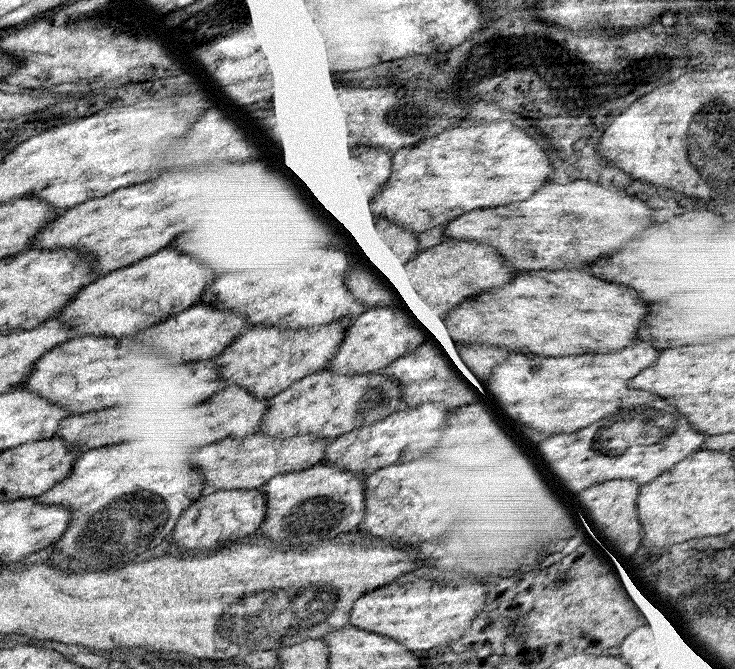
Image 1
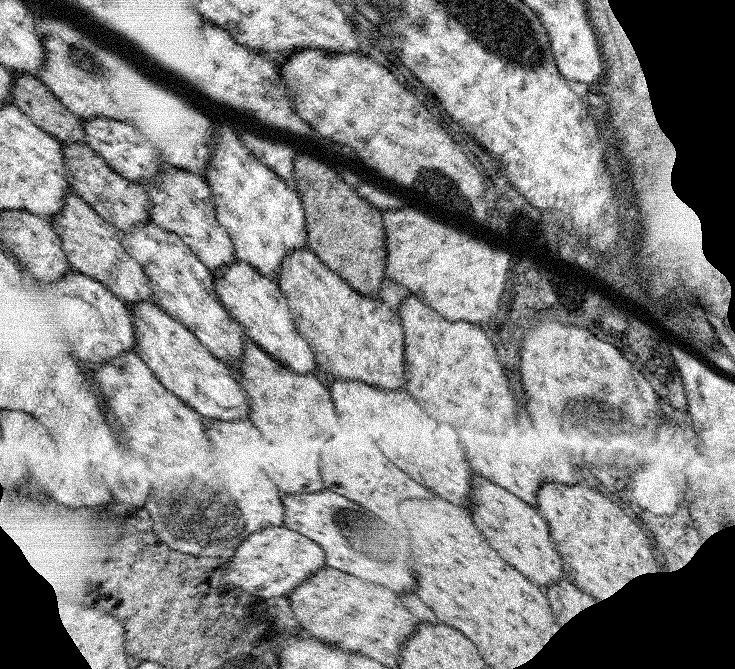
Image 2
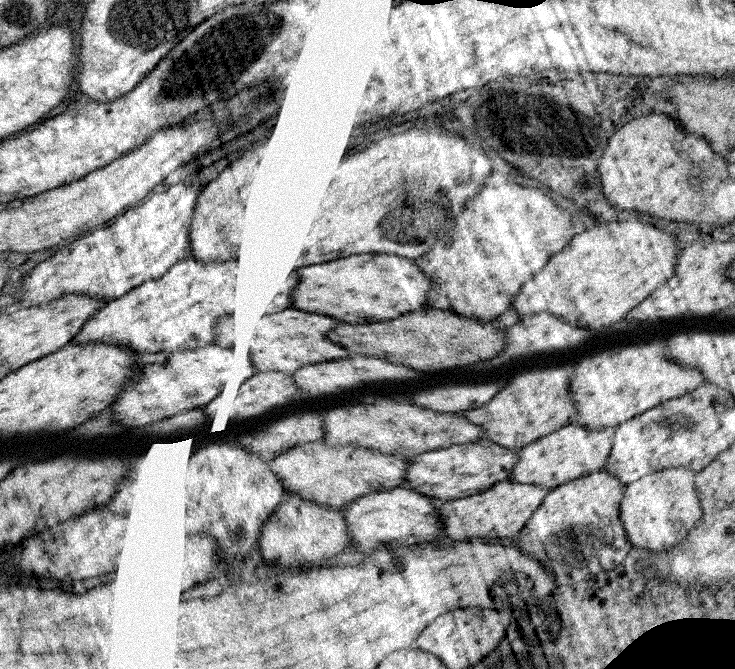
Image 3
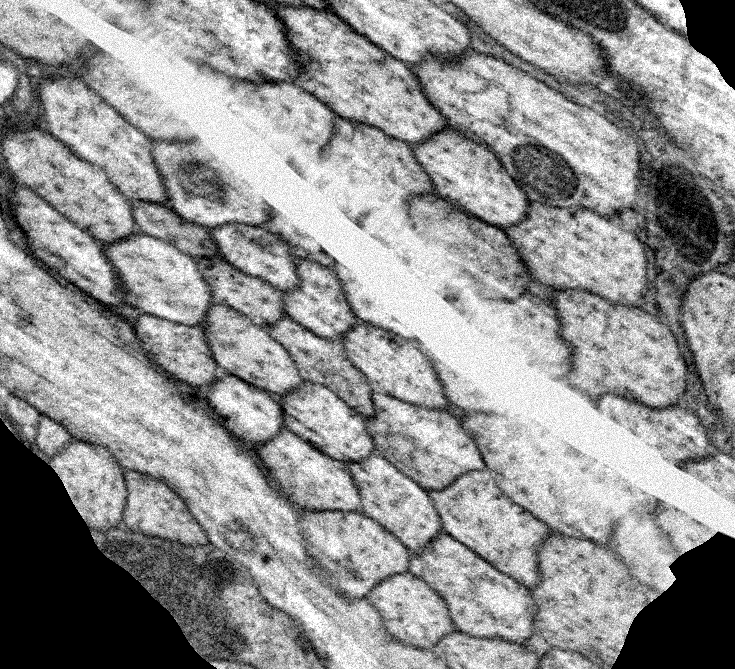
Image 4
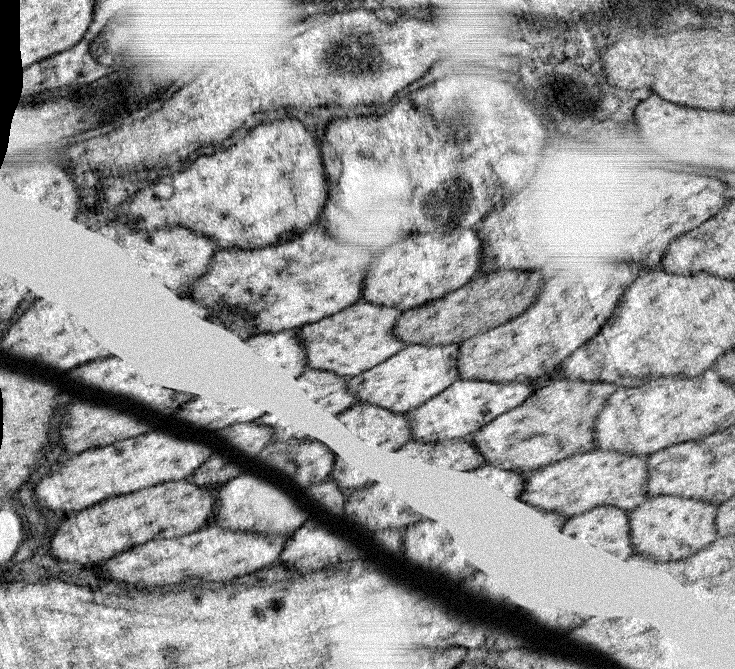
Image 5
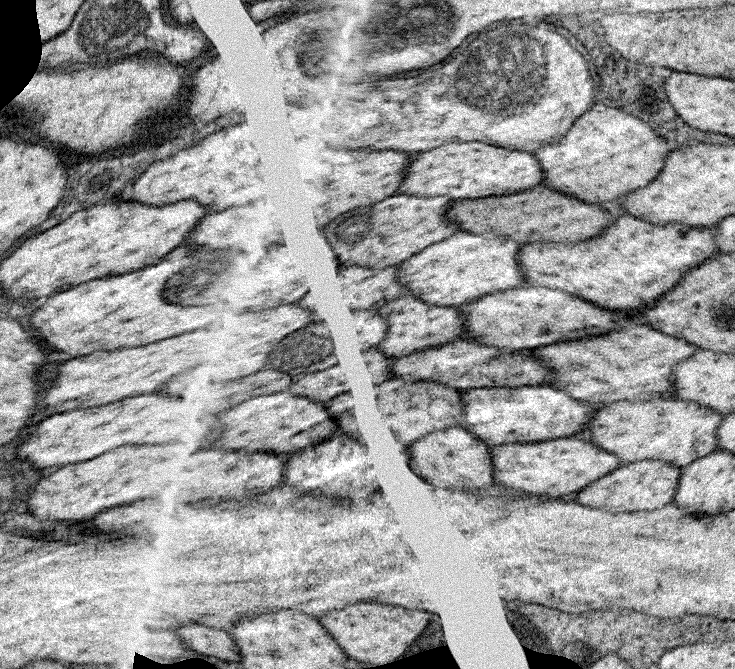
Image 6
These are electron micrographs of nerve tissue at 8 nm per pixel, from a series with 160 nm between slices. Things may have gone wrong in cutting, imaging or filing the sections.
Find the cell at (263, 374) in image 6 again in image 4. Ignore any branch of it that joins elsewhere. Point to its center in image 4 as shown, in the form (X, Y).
(163, 223)

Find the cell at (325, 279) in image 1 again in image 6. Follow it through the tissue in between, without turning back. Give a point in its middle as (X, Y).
(462, 266)

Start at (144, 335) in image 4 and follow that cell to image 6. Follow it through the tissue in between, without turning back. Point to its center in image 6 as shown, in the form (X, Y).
(340, 466)

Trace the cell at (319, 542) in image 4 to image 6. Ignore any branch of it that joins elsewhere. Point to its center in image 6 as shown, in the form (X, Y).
(638, 486)

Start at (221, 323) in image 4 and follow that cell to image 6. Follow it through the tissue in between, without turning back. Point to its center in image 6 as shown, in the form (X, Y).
(395, 411)

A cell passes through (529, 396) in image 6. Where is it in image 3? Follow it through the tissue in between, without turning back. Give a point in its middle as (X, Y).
(463, 470)

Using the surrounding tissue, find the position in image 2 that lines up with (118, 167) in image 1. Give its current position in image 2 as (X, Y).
(223, 0)

